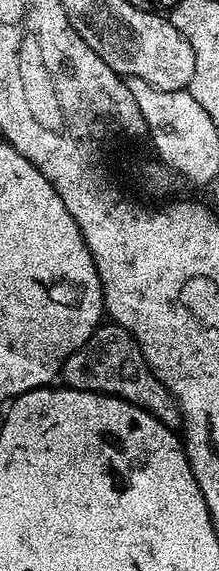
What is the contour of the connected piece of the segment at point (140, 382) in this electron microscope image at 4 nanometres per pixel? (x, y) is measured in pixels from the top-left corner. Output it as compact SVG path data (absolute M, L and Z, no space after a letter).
M113 324L99 326L79 350L68 356L62 365L60 378L72 390L100 392L128 400L156 416L156 420L160 420L168 429L181 431L182 413L172 392L148 368L138 341L124 328Z

